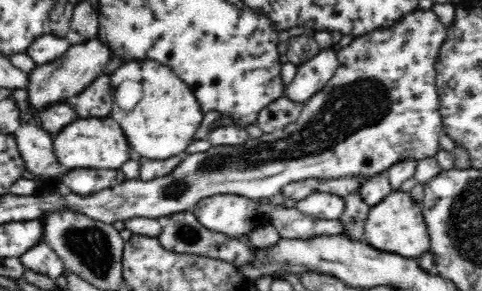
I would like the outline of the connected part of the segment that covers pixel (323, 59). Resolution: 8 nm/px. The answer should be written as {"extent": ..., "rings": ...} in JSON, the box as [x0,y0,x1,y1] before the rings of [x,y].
{"extent":[285,47,338,102],"rings":[[[331,47],[322,49],[314,59],[298,65],[294,80],[285,88],[285,95],[292,102],[306,102],[333,77],[338,66],[337,52]]]}

